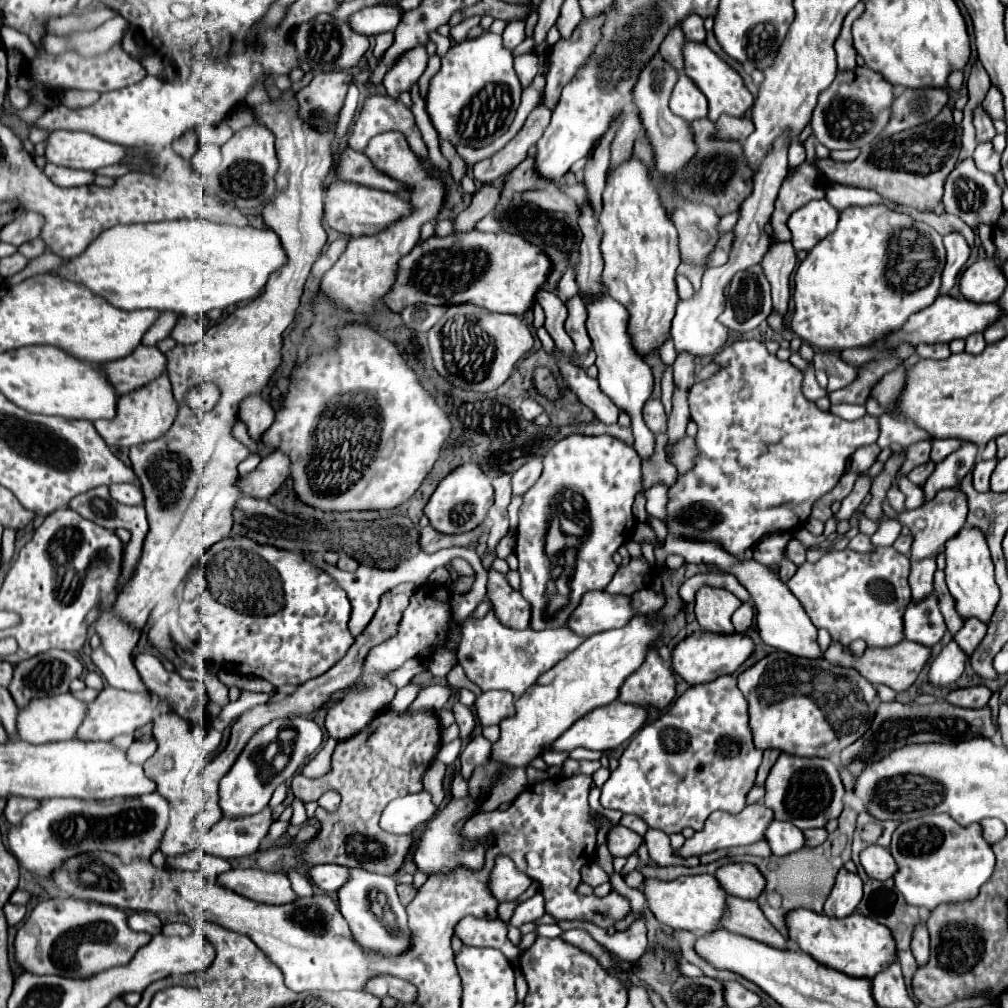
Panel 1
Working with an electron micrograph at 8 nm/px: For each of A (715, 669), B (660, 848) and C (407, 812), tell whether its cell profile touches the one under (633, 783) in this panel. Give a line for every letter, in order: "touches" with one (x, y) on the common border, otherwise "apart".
A: touches (712, 680)
B: touches (659, 829)
C: apart

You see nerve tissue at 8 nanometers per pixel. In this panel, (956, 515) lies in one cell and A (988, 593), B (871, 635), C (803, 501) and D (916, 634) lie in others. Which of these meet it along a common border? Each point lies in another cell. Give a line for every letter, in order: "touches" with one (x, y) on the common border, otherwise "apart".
A: touches (952, 537)
B: touches (908, 577)
C: apart
D: touches (922, 599)

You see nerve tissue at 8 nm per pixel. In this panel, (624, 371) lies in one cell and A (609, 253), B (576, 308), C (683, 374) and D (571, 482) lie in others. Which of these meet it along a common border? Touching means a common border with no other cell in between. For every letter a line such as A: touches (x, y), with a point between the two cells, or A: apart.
A: touches (627, 322)
B: touches (585, 322)
C: apart
D: touches (636, 452)

